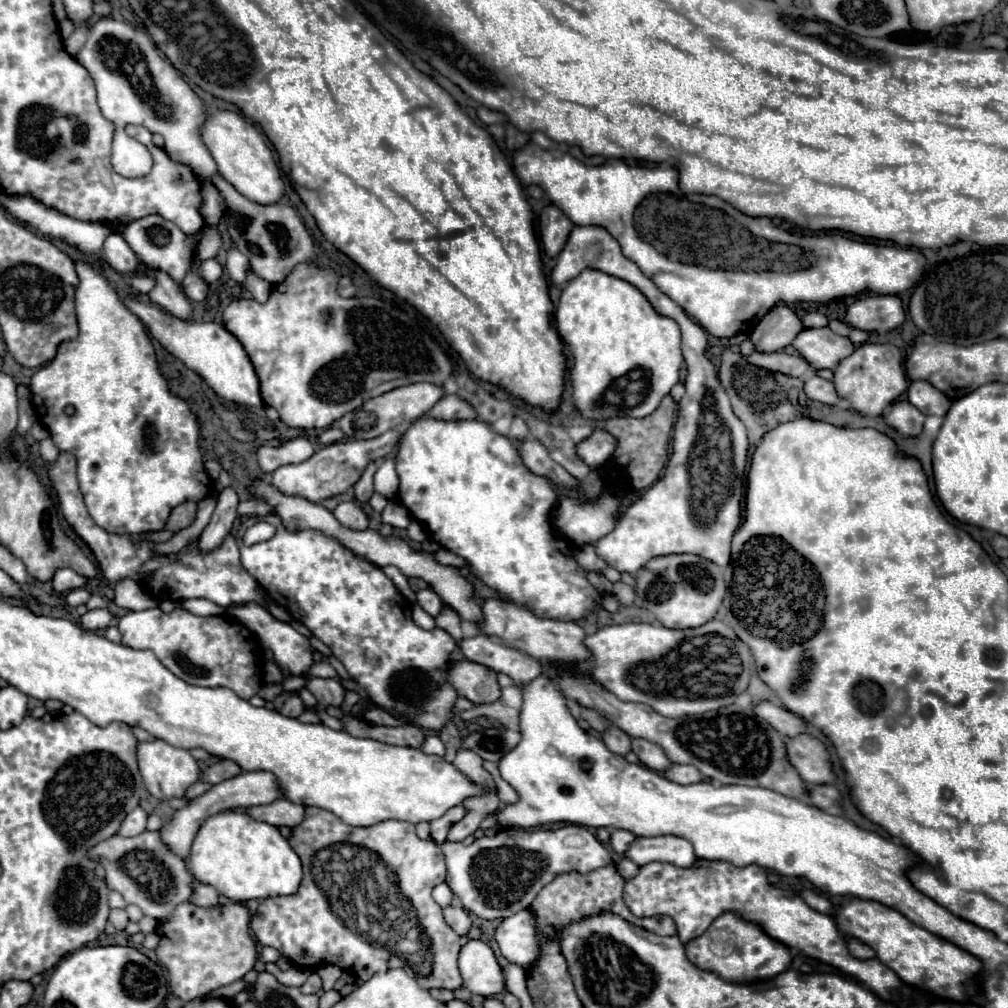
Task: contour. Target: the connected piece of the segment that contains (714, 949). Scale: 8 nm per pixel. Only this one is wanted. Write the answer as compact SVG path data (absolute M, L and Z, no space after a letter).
M734 912L720 914L700 938L694 938L686 944L686 954L696 966L716 972L728 982L774 978L789 968L792 960L790 948L786 944L770 938L758 924L744 920Z

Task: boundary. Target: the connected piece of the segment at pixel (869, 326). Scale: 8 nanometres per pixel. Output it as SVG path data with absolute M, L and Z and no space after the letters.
M866 296L846 310L846 322L866 332L890 332L904 320L906 312L898 296Z

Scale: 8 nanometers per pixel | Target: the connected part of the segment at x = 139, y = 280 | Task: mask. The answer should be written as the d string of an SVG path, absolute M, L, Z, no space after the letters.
M130 276L130 286L132 286L132 290L136 292L136 294L146 294L146 292L150 292L152 288L154 288L154 278L152 276Z

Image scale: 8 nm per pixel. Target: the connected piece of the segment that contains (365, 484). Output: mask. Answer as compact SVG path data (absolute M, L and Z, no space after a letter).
M370 462L366 466L366 470L362 472L360 480L354 484L354 494L356 494L356 500L358 502L368 502L370 496L374 494L374 484L372 484L374 472L376 472L376 462Z

